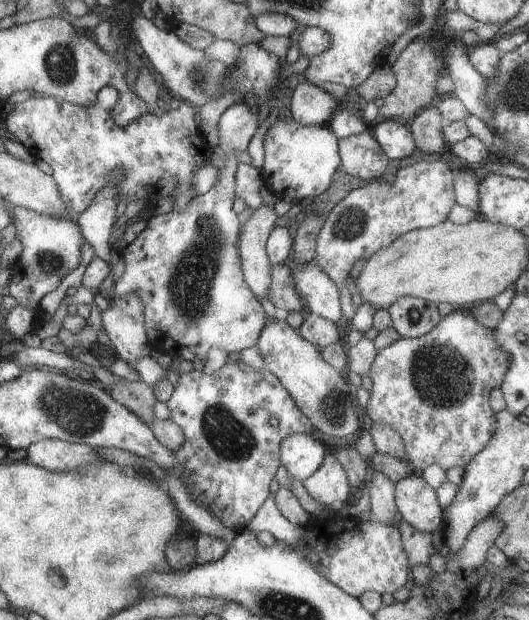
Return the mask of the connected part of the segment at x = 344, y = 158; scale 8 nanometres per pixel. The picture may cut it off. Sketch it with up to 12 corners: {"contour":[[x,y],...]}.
{"contour":[[370,130],[338,140],[342,169],[379,179],[388,157]]}

